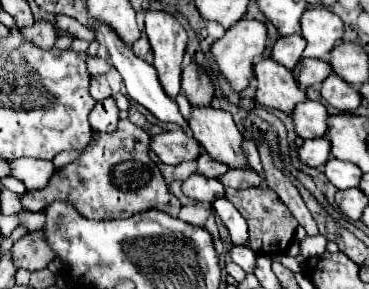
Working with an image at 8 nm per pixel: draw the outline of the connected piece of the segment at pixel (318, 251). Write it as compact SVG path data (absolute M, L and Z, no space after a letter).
M321 234L317 236L306 236L300 241L301 255L308 259L309 257L321 256L326 251L328 240Z

